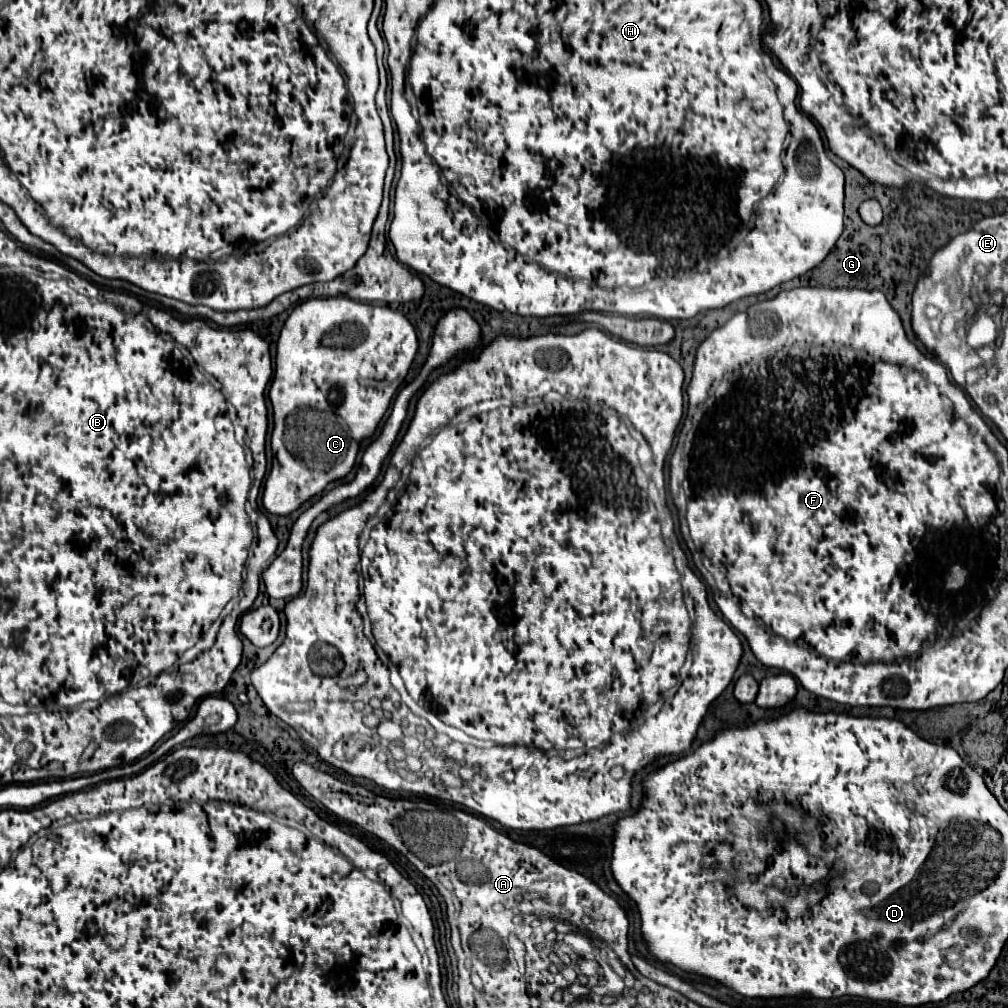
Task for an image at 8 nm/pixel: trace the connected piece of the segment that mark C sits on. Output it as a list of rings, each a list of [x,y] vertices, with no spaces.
[[[311,298],[293,308],[277,342],[275,378],[269,390],[275,422],[271,434],[275,458],[263,490],[263,506],[269,514],[287,516],[295,512],[305,500],[323,492],[329,482],[351,472],[359,442],[375,432],[395,390],[405,380],[415,352],[415,328],[403,314],[391,308],[351,298]]]

